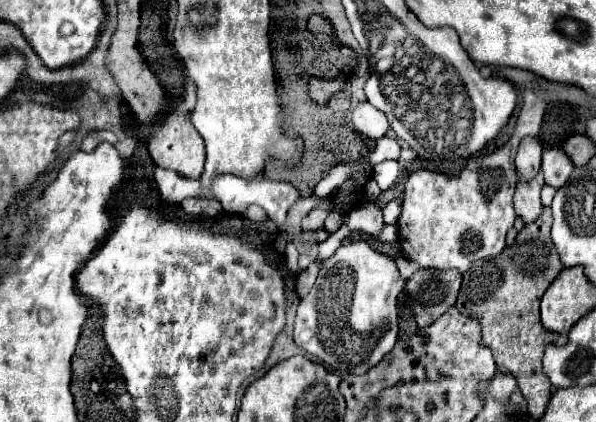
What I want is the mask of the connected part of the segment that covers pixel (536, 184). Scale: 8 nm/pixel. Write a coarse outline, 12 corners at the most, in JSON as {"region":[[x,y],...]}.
{"region":[[542,177],[518,181],[514,193],[516,215],[530,223],[542,211]]}

